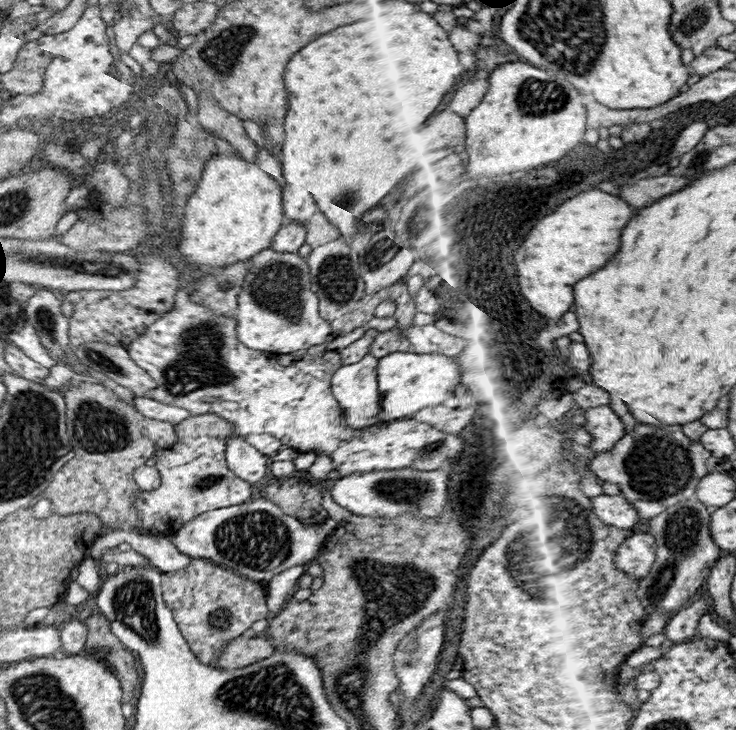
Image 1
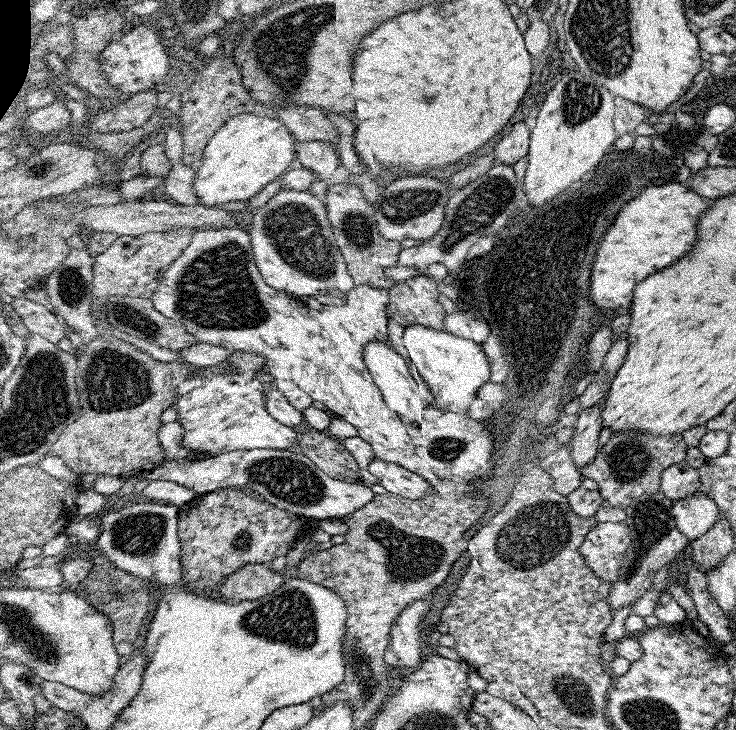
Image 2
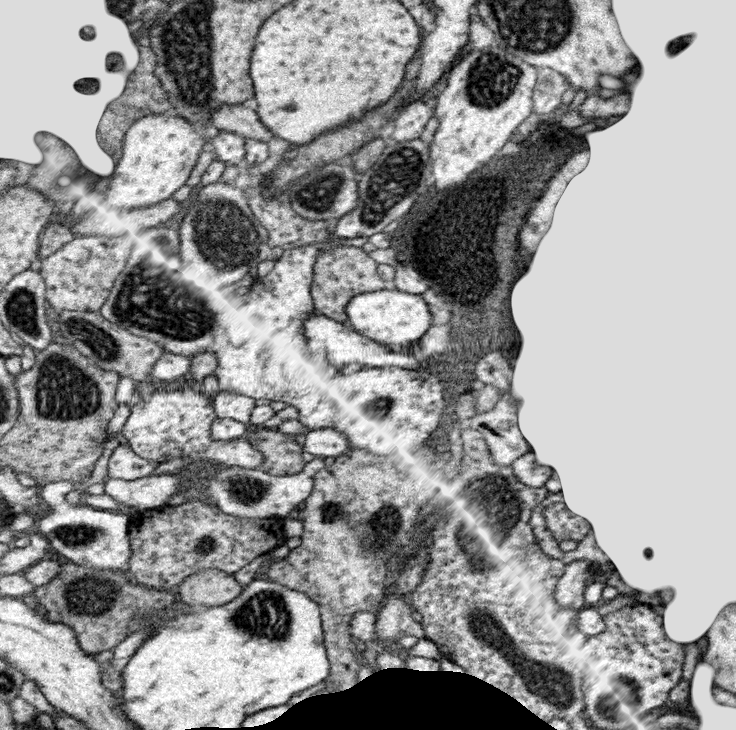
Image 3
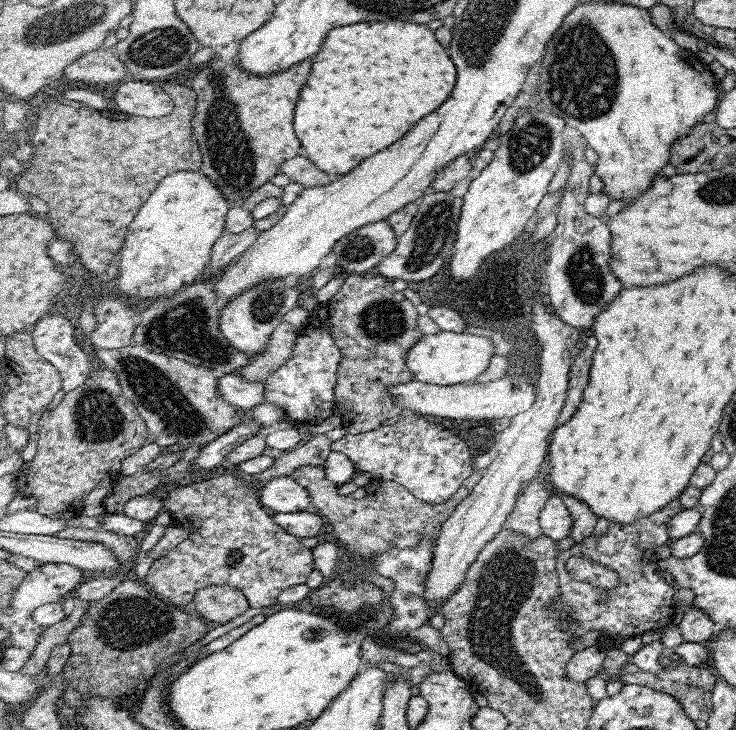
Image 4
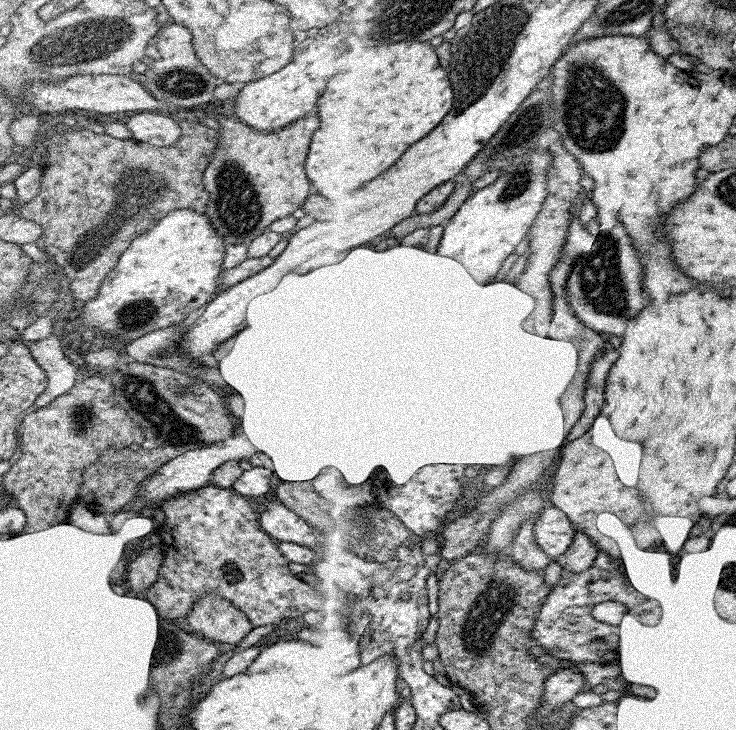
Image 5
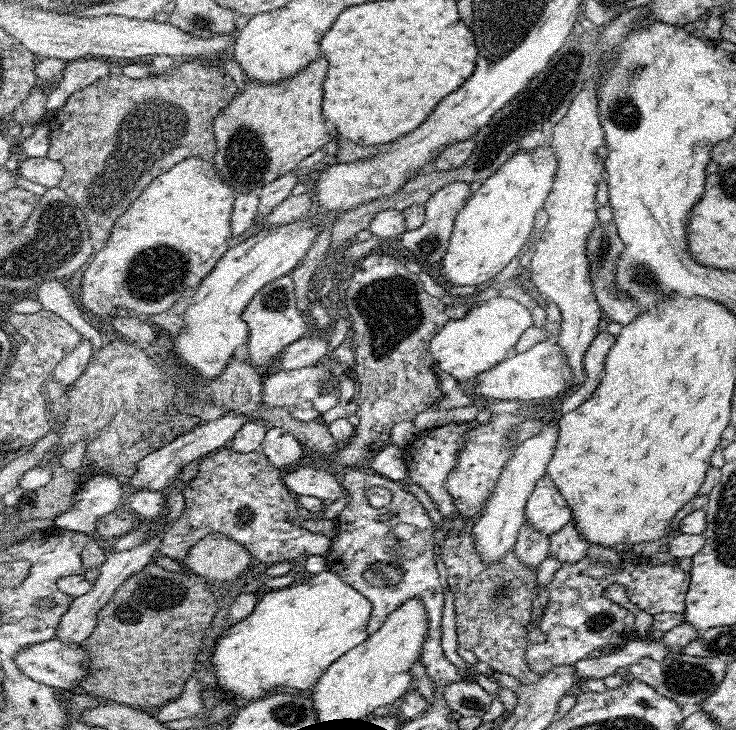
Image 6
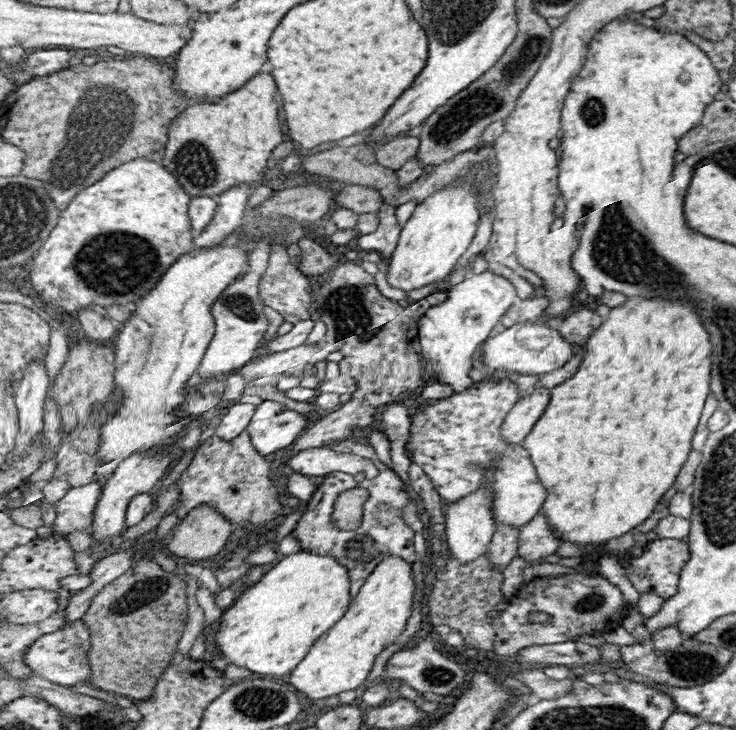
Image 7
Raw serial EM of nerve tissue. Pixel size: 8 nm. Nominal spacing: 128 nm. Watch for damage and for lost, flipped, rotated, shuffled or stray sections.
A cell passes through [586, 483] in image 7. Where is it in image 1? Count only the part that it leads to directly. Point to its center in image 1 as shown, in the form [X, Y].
[704, 283]

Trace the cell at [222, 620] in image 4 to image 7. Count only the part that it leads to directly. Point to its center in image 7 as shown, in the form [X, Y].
[202, 534]

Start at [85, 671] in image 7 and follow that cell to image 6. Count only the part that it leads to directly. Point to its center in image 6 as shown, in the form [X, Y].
[62, 666]

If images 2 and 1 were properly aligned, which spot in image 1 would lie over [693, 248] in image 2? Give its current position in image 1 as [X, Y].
[630, 256]

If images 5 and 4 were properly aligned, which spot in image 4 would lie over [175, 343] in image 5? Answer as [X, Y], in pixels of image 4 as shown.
[183, 325]

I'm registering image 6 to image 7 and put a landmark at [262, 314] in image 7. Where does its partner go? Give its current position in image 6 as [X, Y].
[294, 317]

